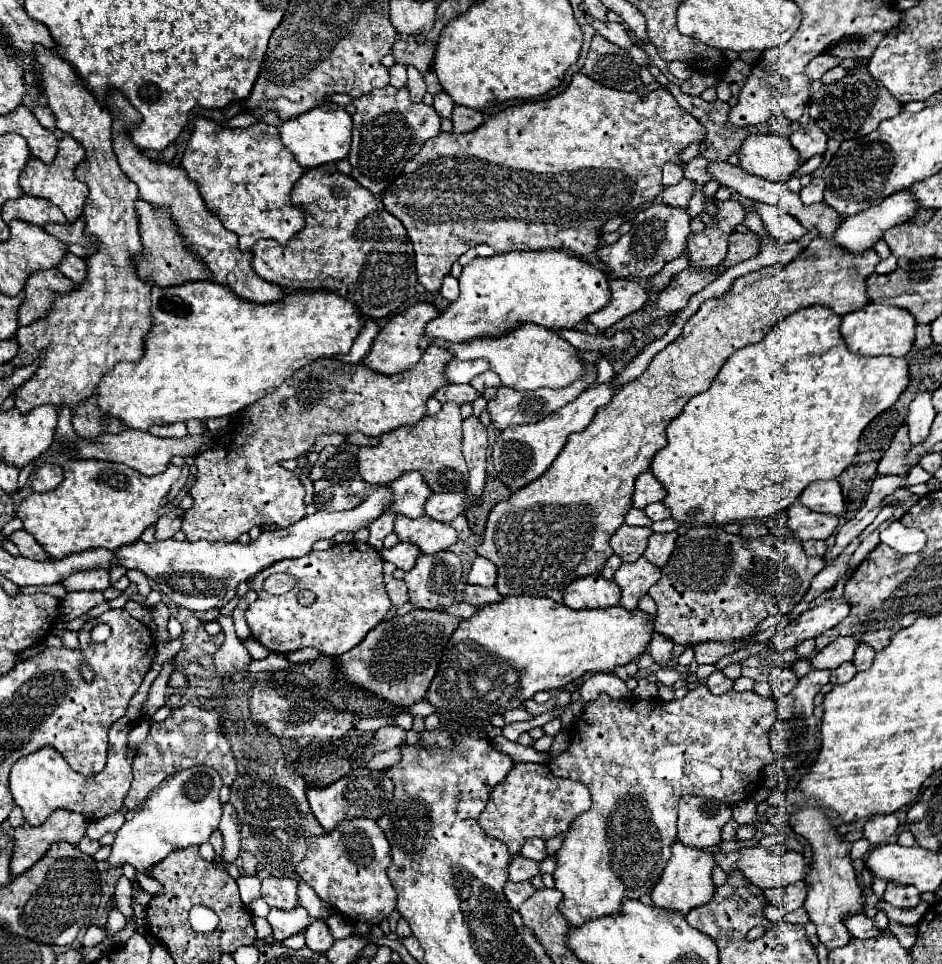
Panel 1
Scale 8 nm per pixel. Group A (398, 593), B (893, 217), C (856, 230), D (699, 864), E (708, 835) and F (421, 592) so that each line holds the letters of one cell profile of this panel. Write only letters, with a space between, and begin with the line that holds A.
A
B C
D
E
F

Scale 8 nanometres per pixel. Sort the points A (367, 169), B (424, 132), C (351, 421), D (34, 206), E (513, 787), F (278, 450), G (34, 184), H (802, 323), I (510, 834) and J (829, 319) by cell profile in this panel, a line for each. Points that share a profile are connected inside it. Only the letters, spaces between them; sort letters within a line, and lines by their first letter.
A B
C F
D
E I
G
H J

